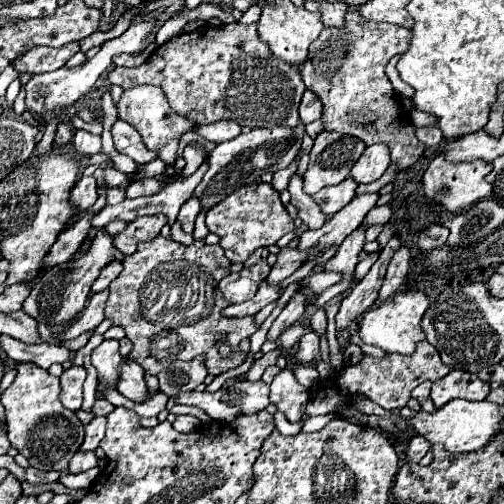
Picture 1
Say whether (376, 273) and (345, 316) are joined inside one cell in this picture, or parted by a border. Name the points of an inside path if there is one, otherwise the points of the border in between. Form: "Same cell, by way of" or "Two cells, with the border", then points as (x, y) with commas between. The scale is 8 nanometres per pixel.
Same cell, by way of (358, 292)

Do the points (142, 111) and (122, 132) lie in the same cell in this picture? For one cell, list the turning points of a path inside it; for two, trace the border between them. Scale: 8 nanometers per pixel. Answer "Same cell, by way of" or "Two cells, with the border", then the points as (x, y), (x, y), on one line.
Two cells, with the border (122, 120), (138, 130), (144, 144), (146, 144), (146, 148), (158, 152), (158, 158)

